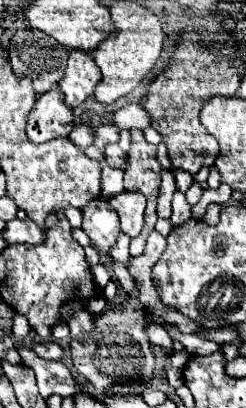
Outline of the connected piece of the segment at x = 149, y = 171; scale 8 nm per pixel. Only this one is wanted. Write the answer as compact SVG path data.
M132 129L132 149L128 153L128 171L124 175L124 189L144 193L148 201L144 226L141 233L131 239L129 253L131 257L142 255L146 240L156 223L156 197L160 187L160 163L156 161L156 147L146 143L144 135L138 129Z

